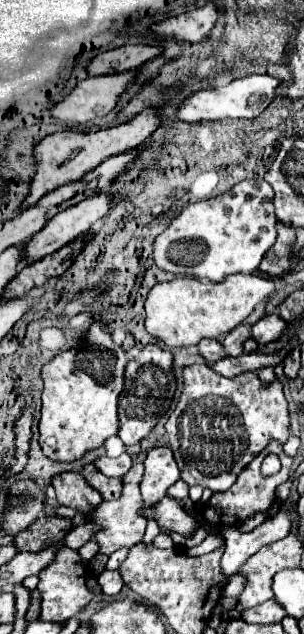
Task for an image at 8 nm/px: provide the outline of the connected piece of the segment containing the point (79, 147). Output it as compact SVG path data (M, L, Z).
M143 109L137 117L133 117L129 123L117 125L117 127L109 127L109 129L101 129L95 133L75 133L75 131L61 131L61 133L53 133L47 135L41 143L35 145L33 149L33 159L35 159L35 175L31 181L31 191L25 197L25 201L21 203L21 209L27 209L29 205L35 205L39 197L47 195L49 191L57 189L59 185L71 183L81 179L85 173L93 171L99 163L103 163L105 159L109 159L111 155L119 155L123 151L135 149L137 145L141 145L155 129L159 127L157 121L157 113L153 109Z

